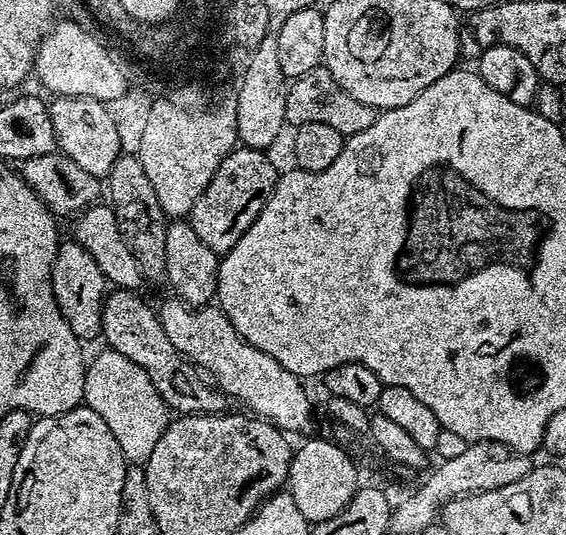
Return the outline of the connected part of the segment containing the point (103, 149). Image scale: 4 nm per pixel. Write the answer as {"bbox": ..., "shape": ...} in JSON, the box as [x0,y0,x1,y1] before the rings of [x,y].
{"bbox":[48,96,124,178],"shape":[[[59,96],[49,101],[48,107],[62,155],[72,158],[72,162],[77,162],[83,170],[88,170],[88,174],[99,178],[109,177],[124,149],[120,135],[117,134],[116,123],[108,114],[105,103],[83,96]]]}

